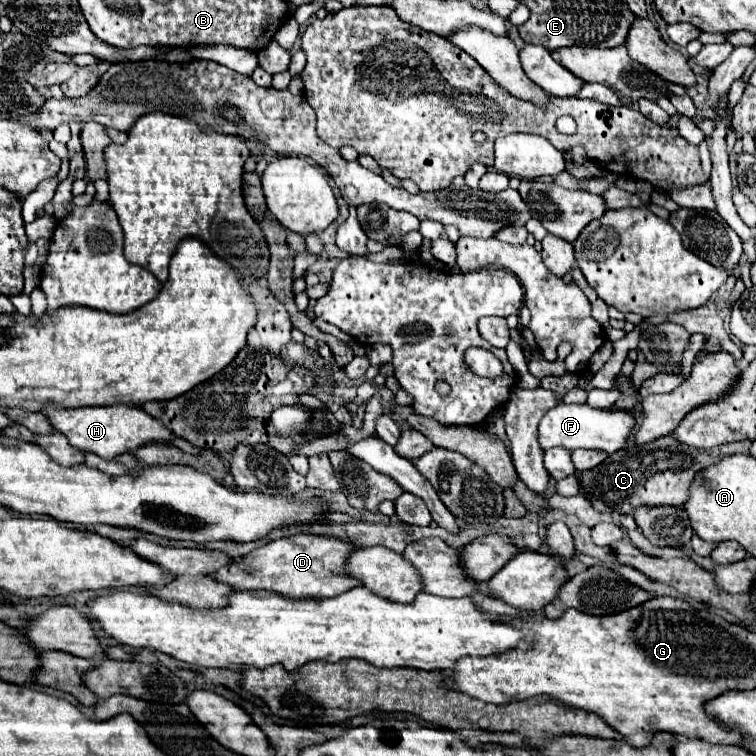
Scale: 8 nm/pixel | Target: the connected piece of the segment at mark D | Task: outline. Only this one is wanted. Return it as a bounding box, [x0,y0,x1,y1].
[211,533,359,599]

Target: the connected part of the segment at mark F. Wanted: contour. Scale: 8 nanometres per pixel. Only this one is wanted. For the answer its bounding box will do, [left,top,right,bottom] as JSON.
[539,403,635,453]

